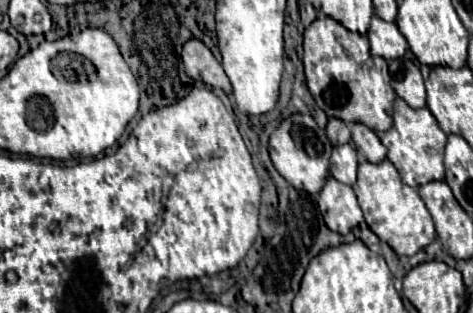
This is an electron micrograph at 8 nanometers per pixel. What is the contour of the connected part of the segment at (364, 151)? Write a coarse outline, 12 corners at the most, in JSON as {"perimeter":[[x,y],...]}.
{"perimeter":[[353,124],[353,144],[365,160],[379,164],[387,148],[367,126]]}

